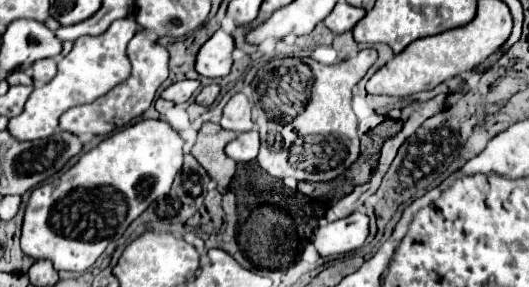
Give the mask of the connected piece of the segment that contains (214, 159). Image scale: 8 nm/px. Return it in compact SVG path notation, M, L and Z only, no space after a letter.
M204 123L198 131L192 155L206 169L206 173L218 183L218 191L226 193L228 183L236 171L236 161L224 153L226 143L236 139L236 133L222 129L216 123Z

